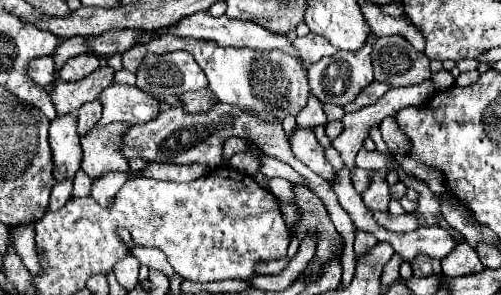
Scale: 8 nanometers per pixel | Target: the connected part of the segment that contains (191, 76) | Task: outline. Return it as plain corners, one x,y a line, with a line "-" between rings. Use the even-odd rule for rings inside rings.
187,51
143,57
137,69
137,87
165,101
171,95
207,87
207,77

